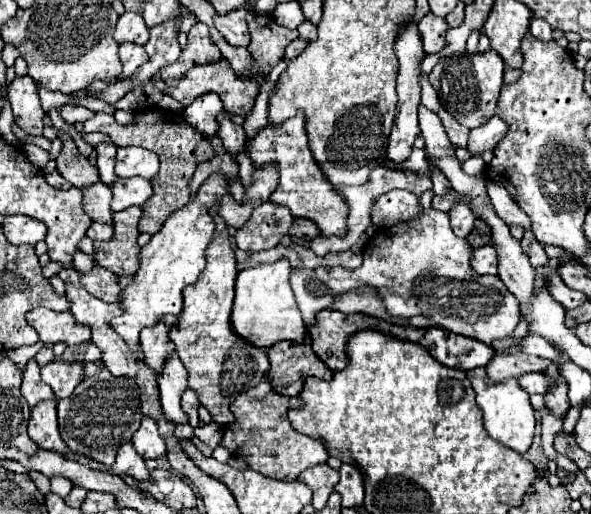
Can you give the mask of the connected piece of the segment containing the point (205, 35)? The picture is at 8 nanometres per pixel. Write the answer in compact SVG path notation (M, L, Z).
M195 23L193 29L187 33L187 45L181 51L179 59L167 67L163 67L155 79L161 79L163 83L167 83L167 87L175 87L175 83L179 83L179 79L195 65L203 65L203 63L215 63L219 61L221 53L217 49L217 45L211 41L209 37L209 29L205 23Z

